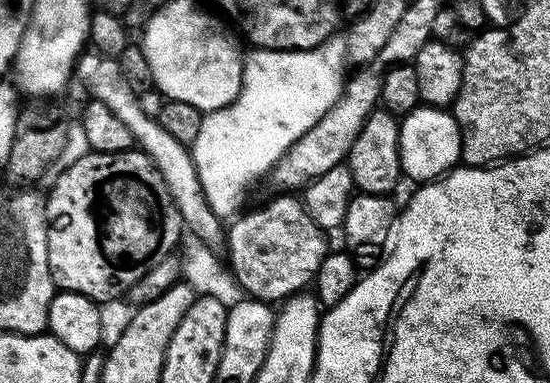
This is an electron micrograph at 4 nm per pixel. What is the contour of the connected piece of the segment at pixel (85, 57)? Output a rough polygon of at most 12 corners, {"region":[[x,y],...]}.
{"region":[[86,51],[75,78],[158,167],[187,232],[211,247],[226,229],[189,146],[140,106],[115,57]]}

